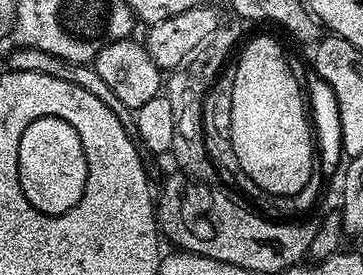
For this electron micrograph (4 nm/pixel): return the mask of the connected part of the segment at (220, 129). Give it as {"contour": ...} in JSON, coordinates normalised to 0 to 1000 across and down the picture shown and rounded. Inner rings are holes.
{"contour":[[[612,262],[609,276],[587,298],[576,335],[559,360],[559,491],[565,495],[565,531],[570,564],[581,593],[592,604],[601,633],[612,647],[634,644],[636,655],[653,658],[653,673],[675,702],[708,716],[708,731],[722,745],[722,764],[744,760],[744,778],[785,782],[774,775],[829,775],[837,760],[851,760],[862,745],[862,727],[873,716],[871,669],[851,669],[799,716],[749,716],[744,702],[725,702],[719,687],[686,644],[672,640],[658,607],[658,578],[647,578],[647,535],[636,520],[636,316],[642,313],[639,262]],[[730,756],[730,760],[727,760]]]}

